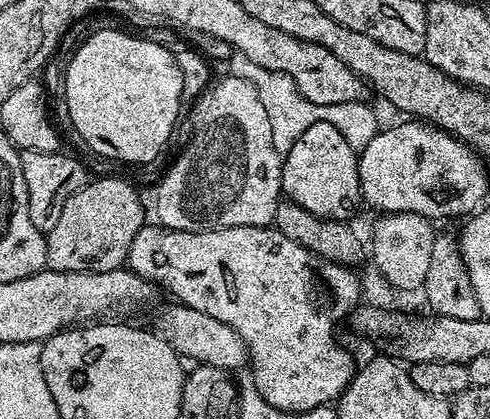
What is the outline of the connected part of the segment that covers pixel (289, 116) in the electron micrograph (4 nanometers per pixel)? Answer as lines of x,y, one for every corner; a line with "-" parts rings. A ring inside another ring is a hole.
232,51
229,67
231,67
230,75
251,80
253,86
257,86
257,94
265,105
265,114
269,114
269,127
273,130
273,146
281,154
287,153
293,146
293,142
297,142
301,134
305,134
305,130
309,130
309,126
313,126
315,122
329,122
337,126
337,130
345,134
345,142
349,142
349,146
353,146
353,150
358,153
362,152
365,146
369,146
369,142
373,142
373,138
381,130
379,116
367,105
367,102
317,106
317,102
309,102
309,98
302,96
293,78
289,78
284,72
265,70
265,66
257,66
257,62
249,62
245,54
237,51

